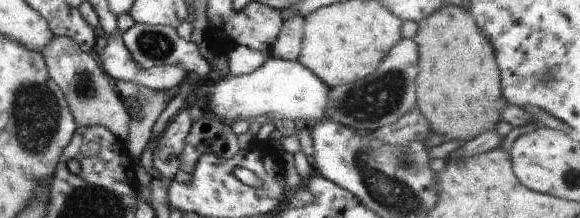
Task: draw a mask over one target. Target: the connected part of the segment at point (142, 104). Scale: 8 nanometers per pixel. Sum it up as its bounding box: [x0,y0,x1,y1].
[115,81,174,160]

